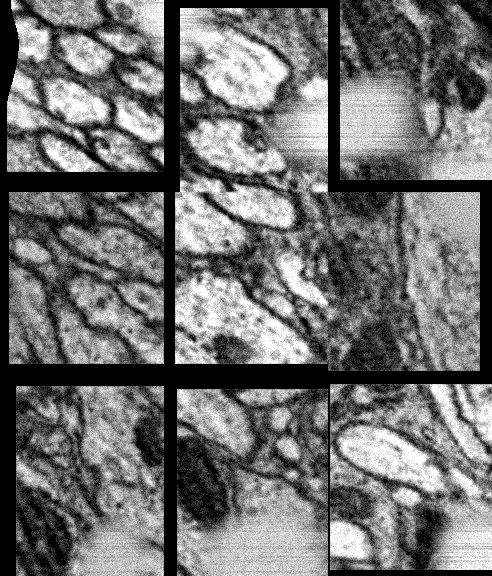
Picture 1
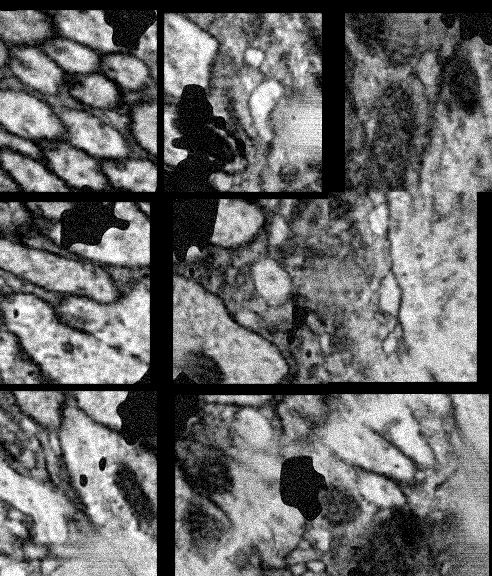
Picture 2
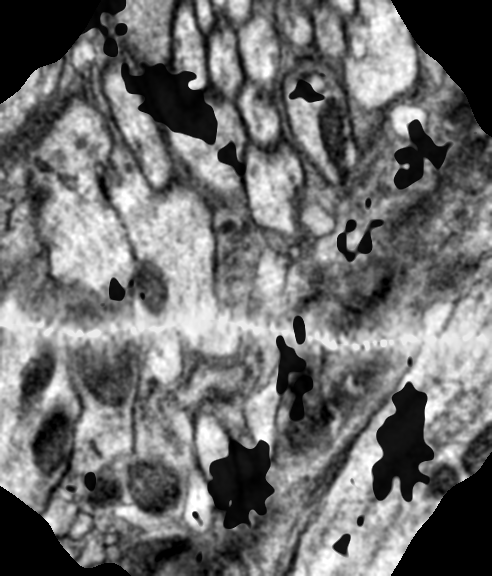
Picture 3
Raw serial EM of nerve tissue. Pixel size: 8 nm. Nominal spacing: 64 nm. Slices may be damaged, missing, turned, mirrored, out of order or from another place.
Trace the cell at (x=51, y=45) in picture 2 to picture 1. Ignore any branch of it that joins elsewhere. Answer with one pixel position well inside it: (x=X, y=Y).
(x=129, y=45)

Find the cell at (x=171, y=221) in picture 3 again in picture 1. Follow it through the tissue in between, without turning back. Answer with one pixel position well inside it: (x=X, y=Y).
(x=256, y=347)

